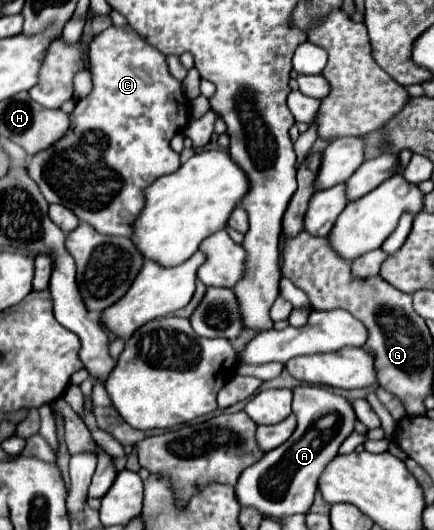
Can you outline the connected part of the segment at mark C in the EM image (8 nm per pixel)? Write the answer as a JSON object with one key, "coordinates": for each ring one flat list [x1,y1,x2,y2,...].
{"coordinates":[[111,25,109,29,101,31,99,35,95,35,89,43,89,49,87,49,87,65,89,65,89,71,91,71,91,77,93,77,93,93,89,93,87,97,83,97,77,105,75,105,75,111,71,115,71,127,69,127,69,133,65,133,65,137,61,141,57,141,57,145,37,153,31,157,31,163,27,167,27,173,29,177,39,185,43,197,47,199,47,203,59,203,59,205,65,205,67,209,71,209,81,221,93,225,99,233,105,233,105,235,119,235,119,237,133,237,133,223,137,219,137,215,141,213,143,205,145,205,145,189,161,175,169,175,169,173,175,173,179,169,179,155,171,149,169,141,187,127,189,123,189,101,185,97,185,93,181,93,181,83,169,73,167,69,167,63,165,63,165,55,161,51,157,51,153,45,149,45,135,29,131,29,129,25,123,25,123,27,115,27]]}

